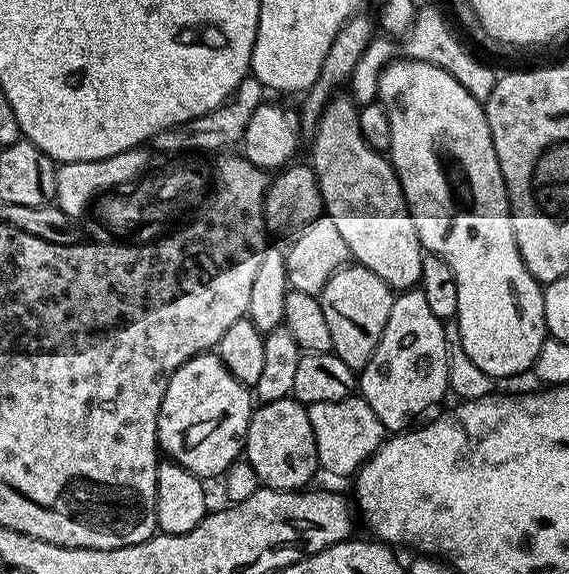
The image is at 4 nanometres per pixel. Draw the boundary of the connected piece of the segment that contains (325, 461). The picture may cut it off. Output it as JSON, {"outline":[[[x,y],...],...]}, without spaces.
{"outline":[[[354,396],[334,402],[310,402],[307,406],[311,420],[311,432],[315,436],[315,448],[320,468],[346,476],[356,475],[373,453],[381,447],[387,431],[375,416],[371,404],[364,397]]]}

